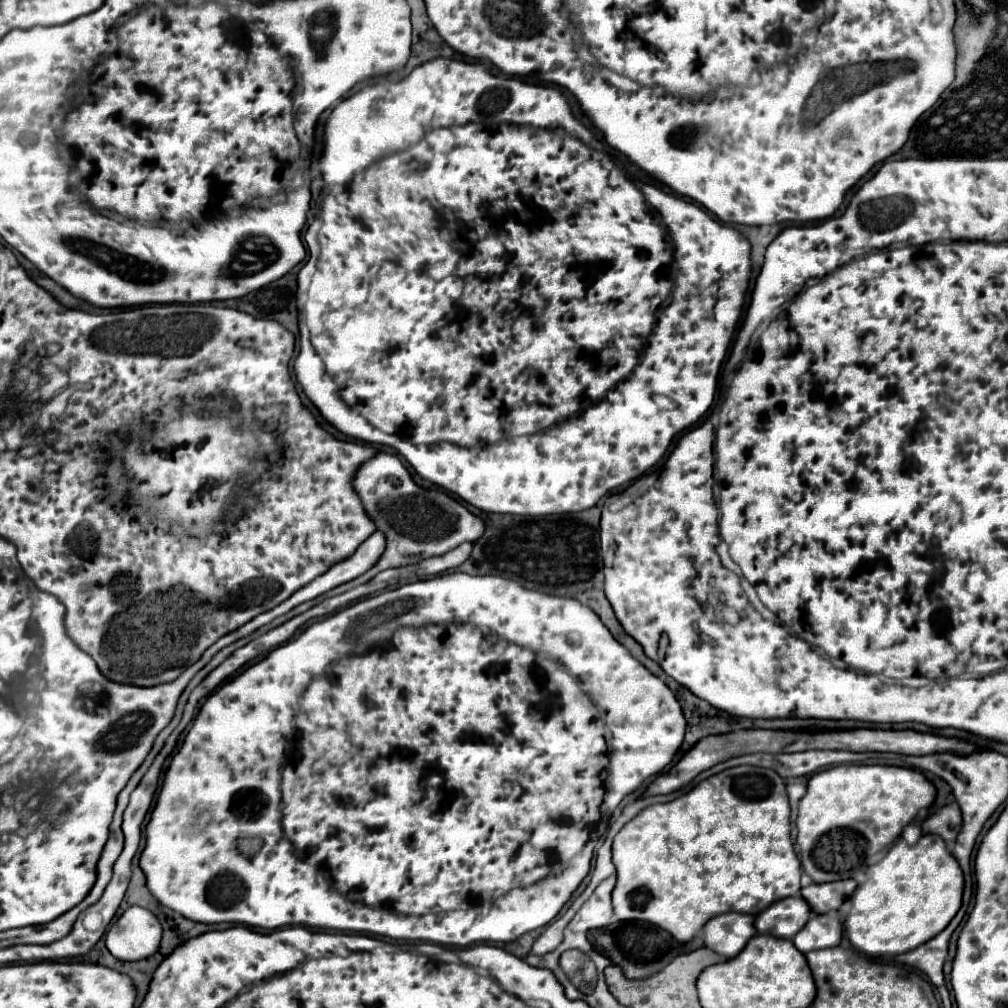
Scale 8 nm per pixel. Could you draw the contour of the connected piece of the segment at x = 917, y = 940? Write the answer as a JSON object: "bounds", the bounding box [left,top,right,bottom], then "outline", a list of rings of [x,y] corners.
{"bounds":[844,835,964,957],"outline":[[[924,835],[916,845],[906,845],[904,841],[896,841],[894,847],[886,853],[882,861],[868,867],[868,881],[858,885],[852,895],[852,909],[846,915],[844,929],[850,943],[868,957],[878,957],[886,953],[906,953],[924,945],[932,937],[936,937],[958,913],[962,905],[962,889],[964,875],[954,859],[954,855],[946,849],[946,843],[940,837]]]}

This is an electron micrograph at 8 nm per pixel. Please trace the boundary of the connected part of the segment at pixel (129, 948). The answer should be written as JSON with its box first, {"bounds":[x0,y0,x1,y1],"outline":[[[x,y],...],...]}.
{"bounds":[106,907,162,961],"outline":[[[128,907],[106,935],[108,951],[122,961],[140,961],[158,951],[162,925],[144,907]]]}

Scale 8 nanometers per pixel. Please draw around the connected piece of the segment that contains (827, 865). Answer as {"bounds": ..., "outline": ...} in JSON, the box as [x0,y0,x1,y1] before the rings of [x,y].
{"bounds":[796,765,936,883],"outline":[[[838,765],[820,773],[814,773],[808,781],[808,793],[800,801],[800,813],[796,819],[798,845],[802,857],[802,869],[816,883],[854,879],[862,883],[870,855],[892,845],[902,829],[916,817],[920,809],[928,809],[936,799],[936,787],[916,769],[890,767],[890,765]]]}

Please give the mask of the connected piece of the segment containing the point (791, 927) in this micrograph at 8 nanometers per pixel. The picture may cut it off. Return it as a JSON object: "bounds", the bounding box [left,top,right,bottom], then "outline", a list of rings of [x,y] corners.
{"bounds":[754,897,812,939],"outline":[[[786,897],[776,901],[774,905],[766,907],[762,913],[756,915],[754,927],[758,933],[792,939],[812,917],[810,905],[802,897]]]}

